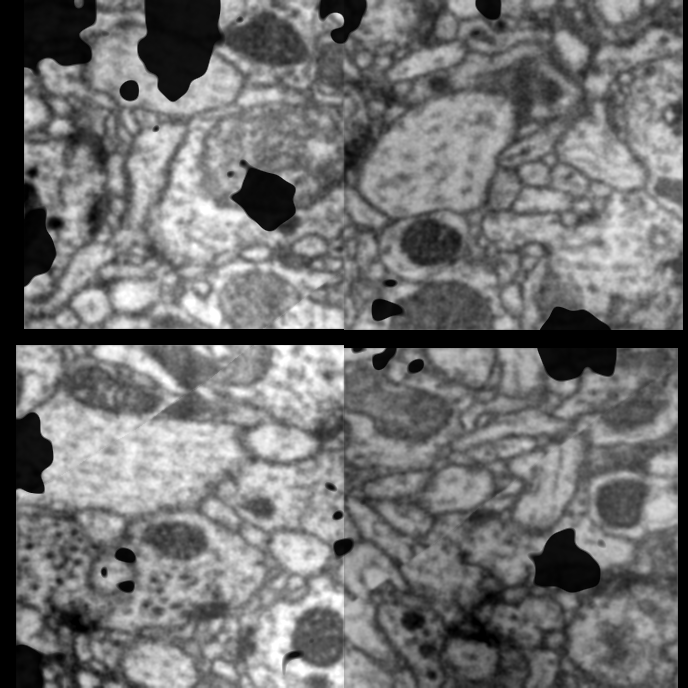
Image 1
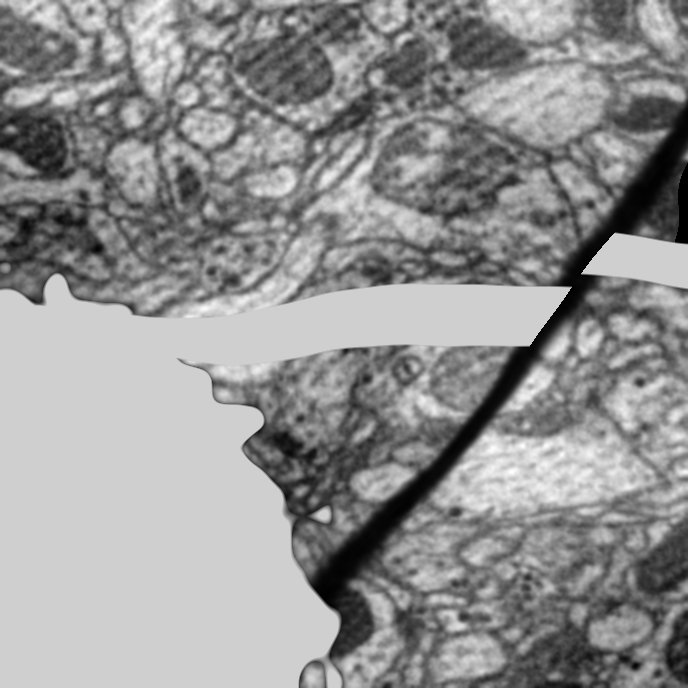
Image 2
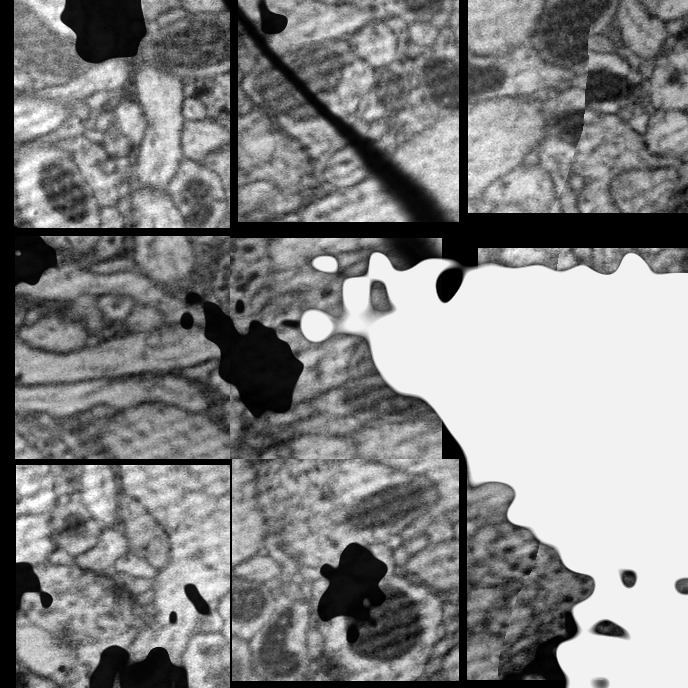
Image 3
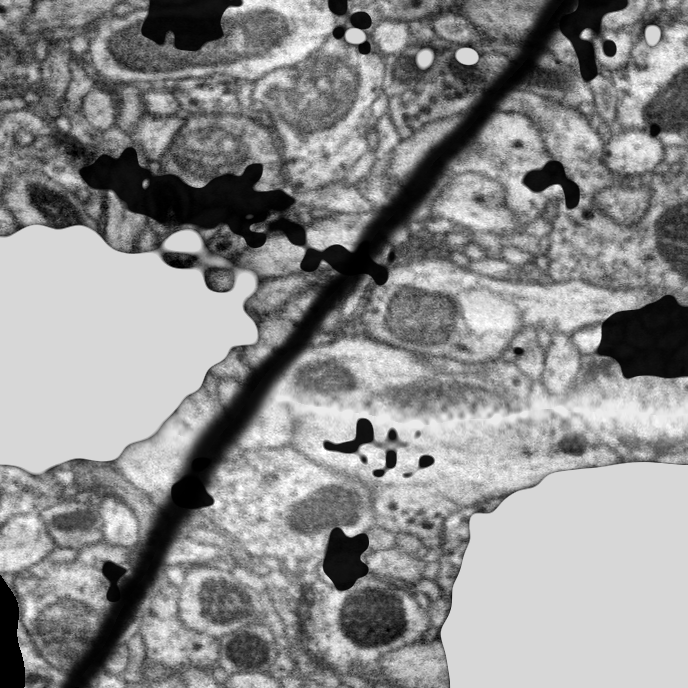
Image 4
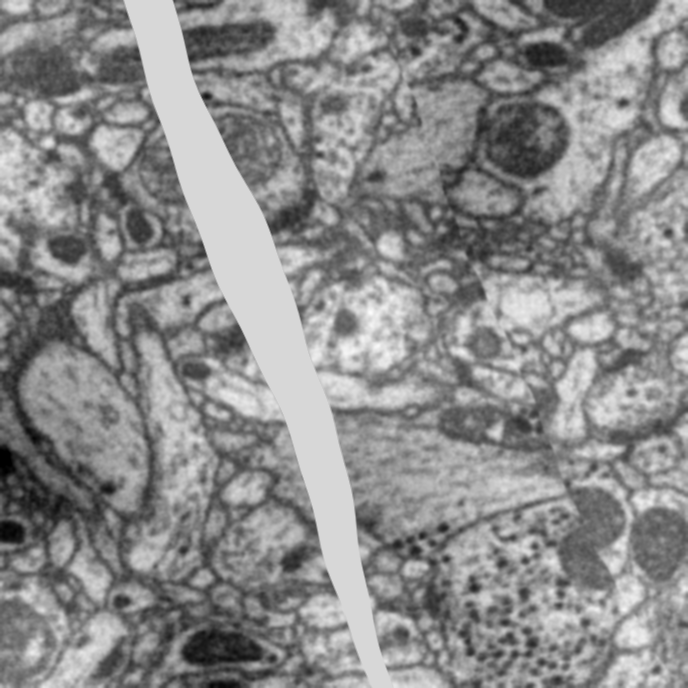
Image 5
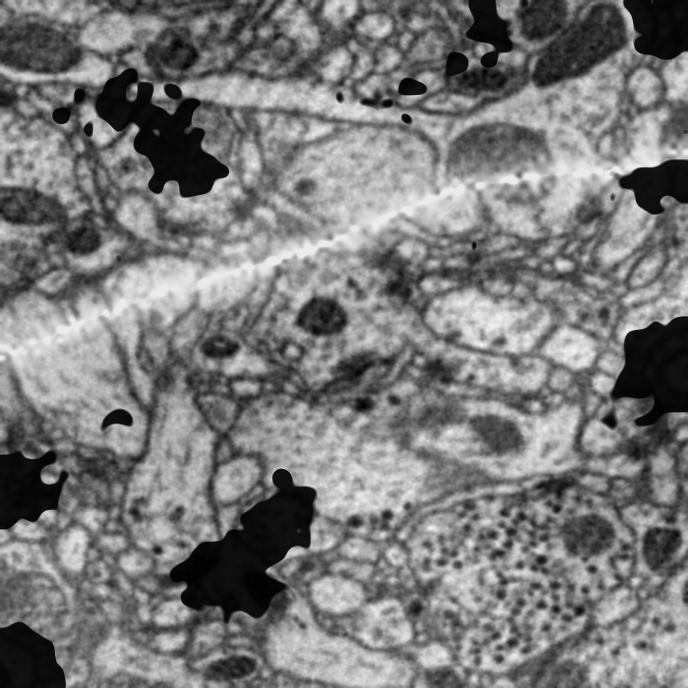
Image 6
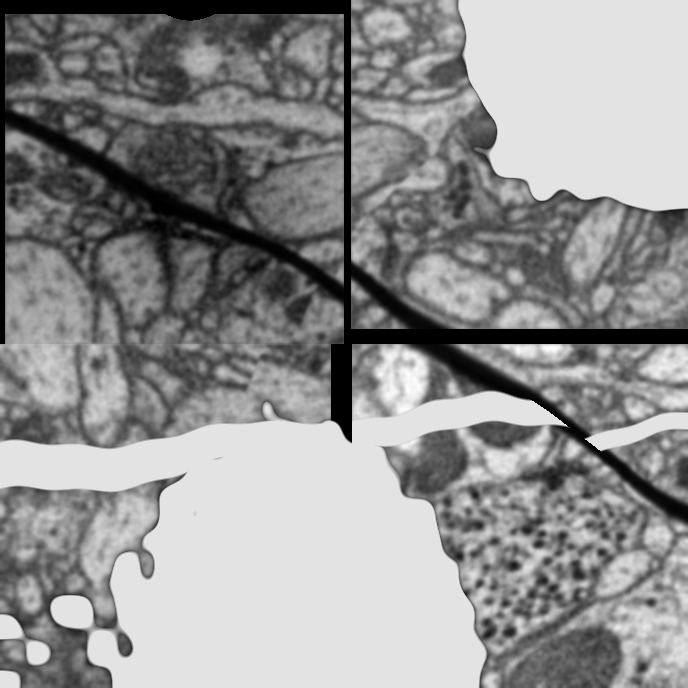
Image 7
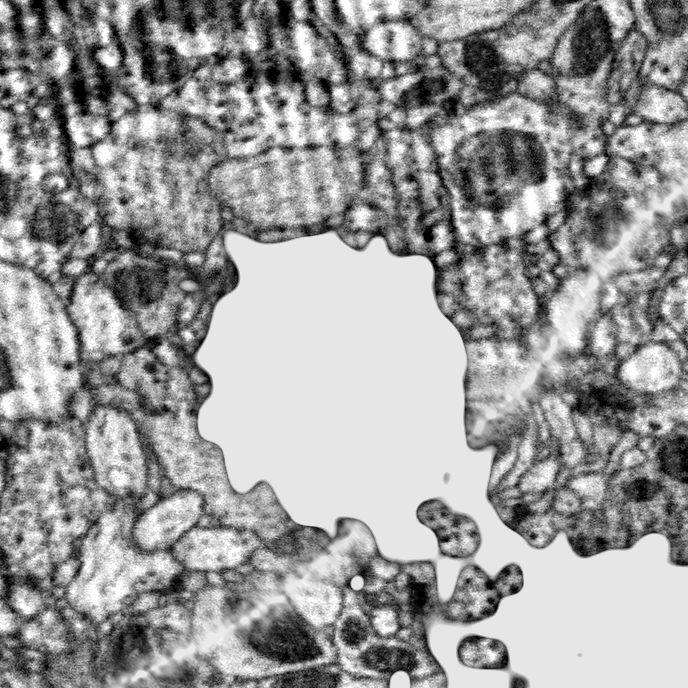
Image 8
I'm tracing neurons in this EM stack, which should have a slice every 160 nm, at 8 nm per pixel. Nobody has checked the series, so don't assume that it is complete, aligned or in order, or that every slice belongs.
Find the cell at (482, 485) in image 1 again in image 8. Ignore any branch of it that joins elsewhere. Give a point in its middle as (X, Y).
(85, 130)

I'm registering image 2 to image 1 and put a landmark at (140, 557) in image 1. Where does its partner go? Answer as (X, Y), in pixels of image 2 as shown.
(524, 547)

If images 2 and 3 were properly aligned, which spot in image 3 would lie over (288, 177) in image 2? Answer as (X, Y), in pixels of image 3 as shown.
(303, 180)

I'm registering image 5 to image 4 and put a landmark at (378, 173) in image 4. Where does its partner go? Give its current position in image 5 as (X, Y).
(392, 165)

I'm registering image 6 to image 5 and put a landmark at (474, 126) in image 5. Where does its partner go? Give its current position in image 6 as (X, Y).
(450, 157)

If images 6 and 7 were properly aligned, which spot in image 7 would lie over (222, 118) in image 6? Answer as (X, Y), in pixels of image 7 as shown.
(217, 141)

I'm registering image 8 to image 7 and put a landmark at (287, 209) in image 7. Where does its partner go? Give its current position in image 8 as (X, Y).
(295, 194)

